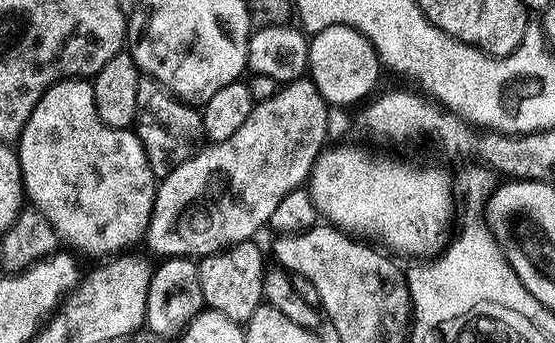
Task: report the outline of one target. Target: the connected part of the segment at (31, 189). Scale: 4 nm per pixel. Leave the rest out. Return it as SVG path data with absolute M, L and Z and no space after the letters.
M86 78L62 79L59 83L54 83L44 93L41 101L37 101L37 105L25 125L25 129L18 137L17 154L19 164L21 165L21 173L23 174L23 189L30 206L47 218L49 225L53 225L53 229L59 234L60 244L67 246L68 243L72 247L68 247L72 252L78 253L80 256L83 254L107 255L103 257L111 257L116 253L123 253L128 249L134 248L131 246L138 239L140 242L146 236L147 226L151 220L153 205L155 204L156 177L149 169L149 161L145 157L145 149L141 145L139 136L135 134L134 130L124 129L122 127L110 127L101 121L101 117L97 113L97 105L95 104L95 88Z

